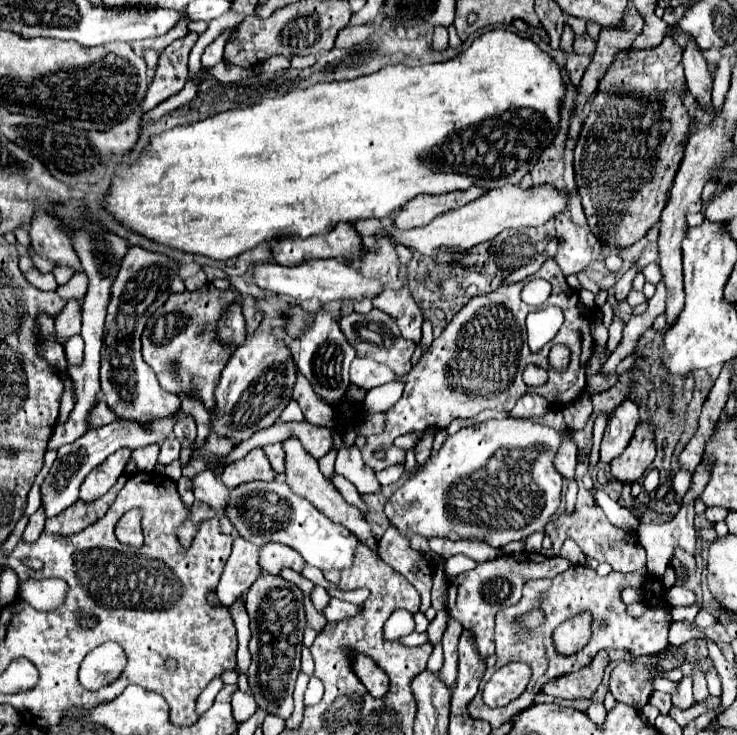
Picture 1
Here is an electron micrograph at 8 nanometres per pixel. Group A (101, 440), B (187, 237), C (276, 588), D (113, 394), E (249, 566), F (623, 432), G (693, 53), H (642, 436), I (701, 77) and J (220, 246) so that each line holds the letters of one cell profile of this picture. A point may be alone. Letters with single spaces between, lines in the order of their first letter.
A
B J
C
D
E
F
G I
H

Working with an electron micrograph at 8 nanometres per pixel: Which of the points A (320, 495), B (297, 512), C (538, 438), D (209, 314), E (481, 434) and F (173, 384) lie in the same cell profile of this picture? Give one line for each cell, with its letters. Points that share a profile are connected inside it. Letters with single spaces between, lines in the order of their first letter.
A
B
C E
D F

